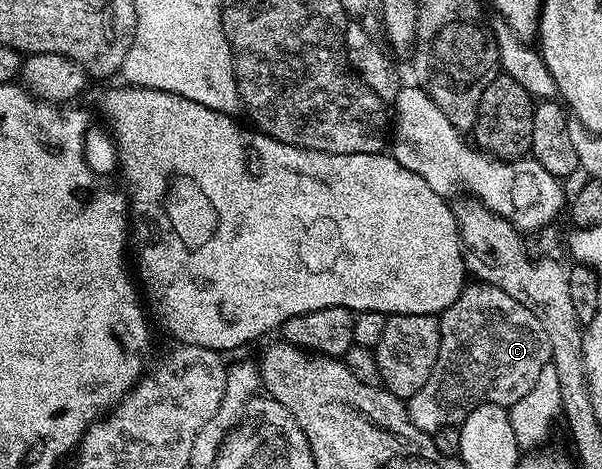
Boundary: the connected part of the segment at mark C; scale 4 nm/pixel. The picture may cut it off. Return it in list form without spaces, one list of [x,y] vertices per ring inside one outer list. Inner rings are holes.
[[[481,282],[471,283],[459,294],[456,302],[452,302],[452,306],[443,310],[440,314],[441,358],[430,371],[428,382],[424,382],[418,393],[408,400],[410,420],[421,432],[433,434],[441,428],[458,426],[465,418],[467,409],[475,404],[495,403],[509,409],[511,404],[520,402],[520,398],[532,390],[536,378],[540,378],[541,367],[550,363],[548,334],[544,334],[544,326],[537,322],[514,324],[514,311],[514,299],[507,292]]]

